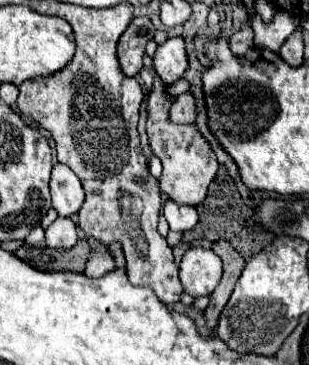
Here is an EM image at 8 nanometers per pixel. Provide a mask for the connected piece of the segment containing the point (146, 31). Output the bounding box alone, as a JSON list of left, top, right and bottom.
[117,17,155,77]

